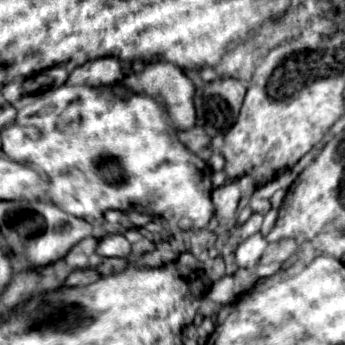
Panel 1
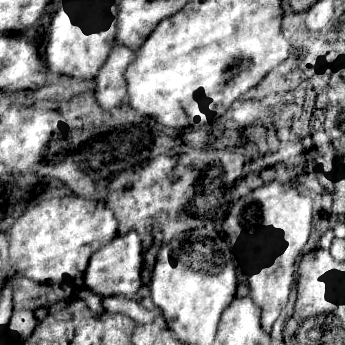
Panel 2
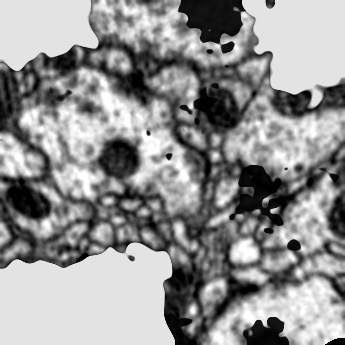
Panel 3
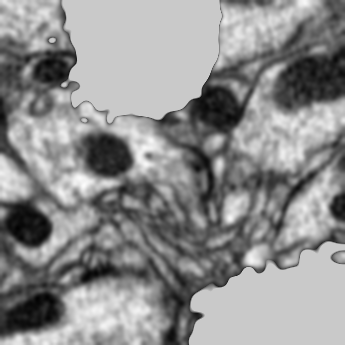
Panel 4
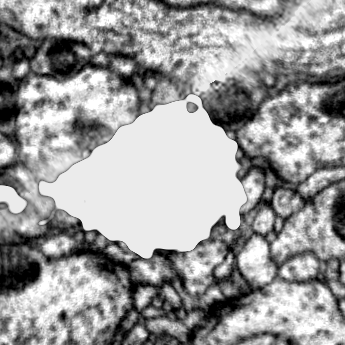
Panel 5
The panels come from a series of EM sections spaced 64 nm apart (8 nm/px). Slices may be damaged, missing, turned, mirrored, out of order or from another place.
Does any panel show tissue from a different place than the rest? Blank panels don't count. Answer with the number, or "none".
2

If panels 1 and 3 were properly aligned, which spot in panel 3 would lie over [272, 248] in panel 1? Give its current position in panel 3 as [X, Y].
[264, 258]

